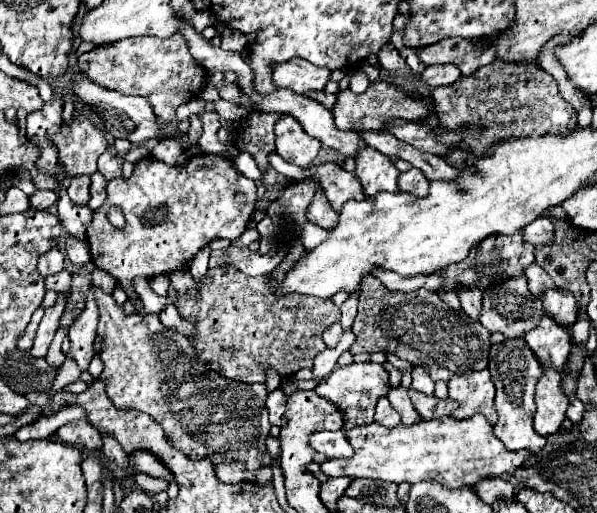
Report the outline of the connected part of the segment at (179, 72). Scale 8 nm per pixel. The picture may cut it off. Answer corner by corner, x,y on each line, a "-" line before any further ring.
179,34
167,40
155,36
137,36
99,46
79,56
79,68
87,74
87,78
103,88
147,98
157,120
163,124
173,124
175,110
191,98
199,98
207,78
207,72
191,58
189,48

